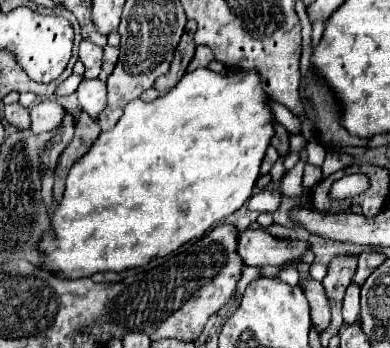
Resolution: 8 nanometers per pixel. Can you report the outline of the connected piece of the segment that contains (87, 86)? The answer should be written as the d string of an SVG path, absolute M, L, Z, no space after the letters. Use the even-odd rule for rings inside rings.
M85 78L77 88L77 98L81 102L81 108L95 118L103 110L103 104L107 104L107 88L101 80Z

